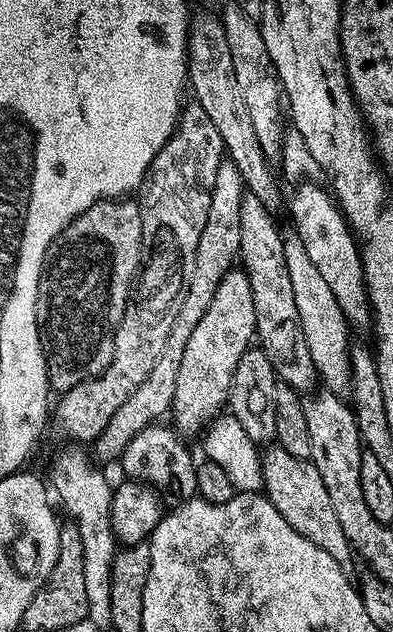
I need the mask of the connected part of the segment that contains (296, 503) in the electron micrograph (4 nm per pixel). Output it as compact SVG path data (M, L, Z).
M277 444L267 447L261 453L261 459L262 490L268 501L302 538L307 538L314 546L322 548L345 570L351 569L354 553L338 518L335 517L334 506L327 496L326 486L323 485L322 474L318 473L318 468L311 460L295 458Z

